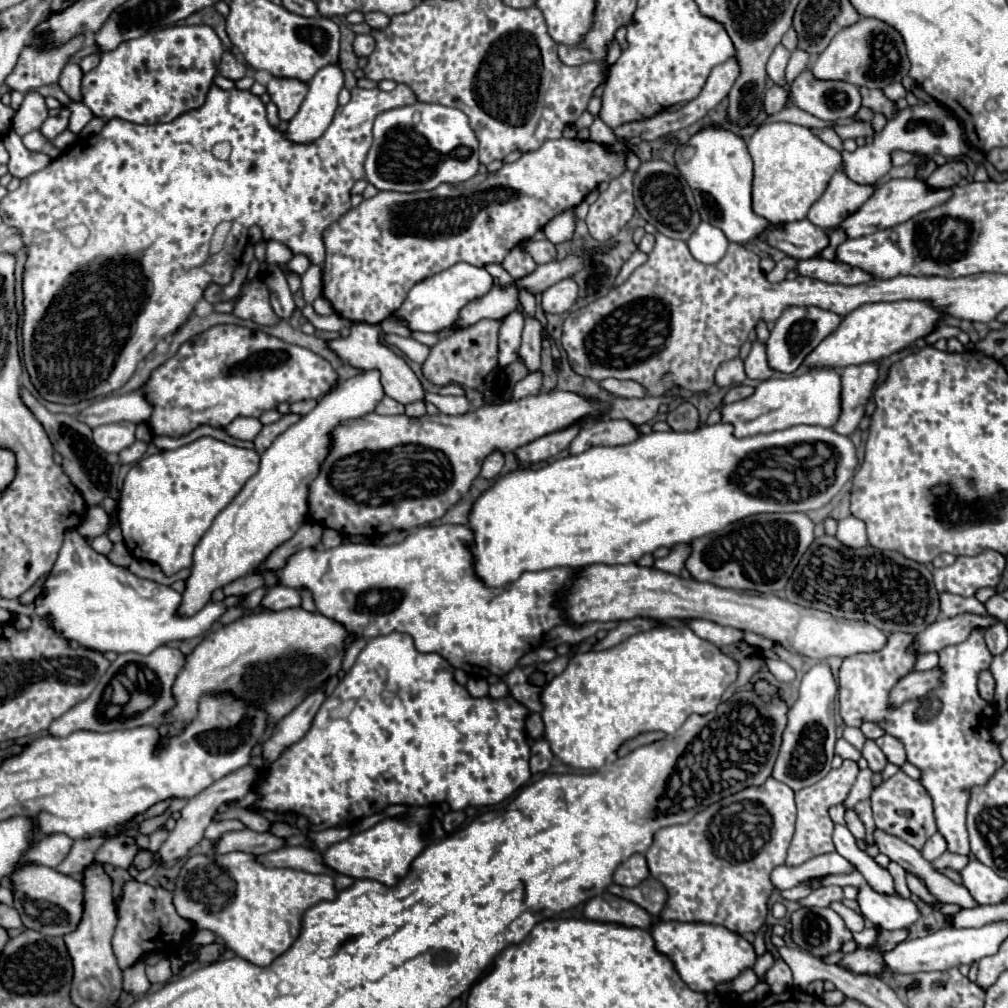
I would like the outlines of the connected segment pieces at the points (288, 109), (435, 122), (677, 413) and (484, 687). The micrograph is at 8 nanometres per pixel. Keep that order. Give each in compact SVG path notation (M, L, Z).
M272 78L266 88L272 102L278 106L280 120L284 122L290 122L296 116L308 92L308 84L300 80L286 80L286 78Z
M422 104L402 106L382 112L374 122L374 142L368 150L366 180L378 190L420 192L440 184L466 182L478 172L478 140L468 124L468 116L450 106Z
M682 402L676 410L672 410L668 414L666 420L676 432L694 432L698 430L698 412L690 402Z
M470 678L466 684L466 690L474 698L486 698L488 696L488 682L484 678Z

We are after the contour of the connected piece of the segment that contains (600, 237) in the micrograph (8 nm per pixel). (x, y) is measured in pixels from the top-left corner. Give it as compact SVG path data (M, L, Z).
M626 170L622 176L614 178L608 190L604 190L600 198L590 206L586 224L592 238L596 238L600 244L606 244L612 238L616 238L616 234L634 216L632 182L634 182L634 172Z

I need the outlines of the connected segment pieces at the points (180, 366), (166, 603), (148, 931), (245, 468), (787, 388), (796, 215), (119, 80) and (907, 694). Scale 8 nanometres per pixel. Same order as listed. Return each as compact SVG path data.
M218 324L184 342L180 350L162 366L158 366L144 382L142 390L146 392L146 400L154 404L154 412L150 420L146 420L146 426L152 430L152 434L170 438L186 436L202 424L226 428L238 416L258 418L262 412L272 410L282 402L294 404L310 398L316 400L324 392L328 392L328 388L336 384L336 380L338 376L332 366L308 348L278 340L262 330L252 330L238 324Z
M68 530L64 544L60 548L60 554L58 554L44 586L42 586L42 594L36 596L36 600L34 600L34 614L40 618L46 618L48 626L58 636L62 636L66 640L74 640L84 648L98 650L98 652L116 652L116 654L122 654L122 652L150 654L152 650L156 650L158 646L162 646L170 640L186 640L186 638L204 634L218 622L220 614L228 606L238 606L242 602L240 598L226 598L222 604L216 604L216 602L206 604L198 614L194 614L190 618L178 618L176 608L178 608L180 600L182 600L180 592L174 592L172 588L168 588L164 584L138 578L128 568L112 564L104 554L98 554L88 544L88 540L78 534L78 530Z
M128 880L122 886L122 900L118 902L118 926L112 938L114 954L122 970L134 966L144 954L170 950L174 938L184 934L184 948L190 948L190 934L194 932L194 922L178 916L174 908L174 894L162 886L150 886L136 880Z
M204 436L178 450L166 450L136 462L122 486L122 498L118 504L118 522L124 534L124 542L134 558L150 560L158 564L168 576L182 568L190 568L192 552L214 518L230 504L230 500L242 490L246 480L258 472L260 456L254 450L236 448L222 440Z
M812 370L802 376L764 380L750 398L736 404L724 404L720 408L720 422L732 424L734 436L738 438L770 434L800 424L830 428L840 416L840 390L840 374L836 370Z
M788 122L760 126L746 144L754 160L752 210L774 224L802 220L808 208L822 196L842 162L838 150L826 146L808 128Z
M168 26L156 32L148 32L136 40L122 42L116 50L104 52L100 64L86 72L82 78L82 104L86 104L94 116L102 120L120 118L134 124L160 124L176 120L178 116L200 108L206 100L206 92L214 84L218 74L218 60L224 46L210 26Z
M938 666L932 668L930 672L910 672L894 686L894 690L890 694L890 702L902 704L906 700L916 700L916 698L924 696L926 692L938 688L940 678L942 678L942 670Z

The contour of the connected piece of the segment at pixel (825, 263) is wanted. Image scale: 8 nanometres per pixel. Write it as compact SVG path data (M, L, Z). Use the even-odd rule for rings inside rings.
M810 258L810 260L800 260L798 274L816 278L822 282L836 282L836 284L862 284L870 282L874 276L870 272L862 272L860 268L850 268L848 264L836 262L836 260L822 260L822 258Z

